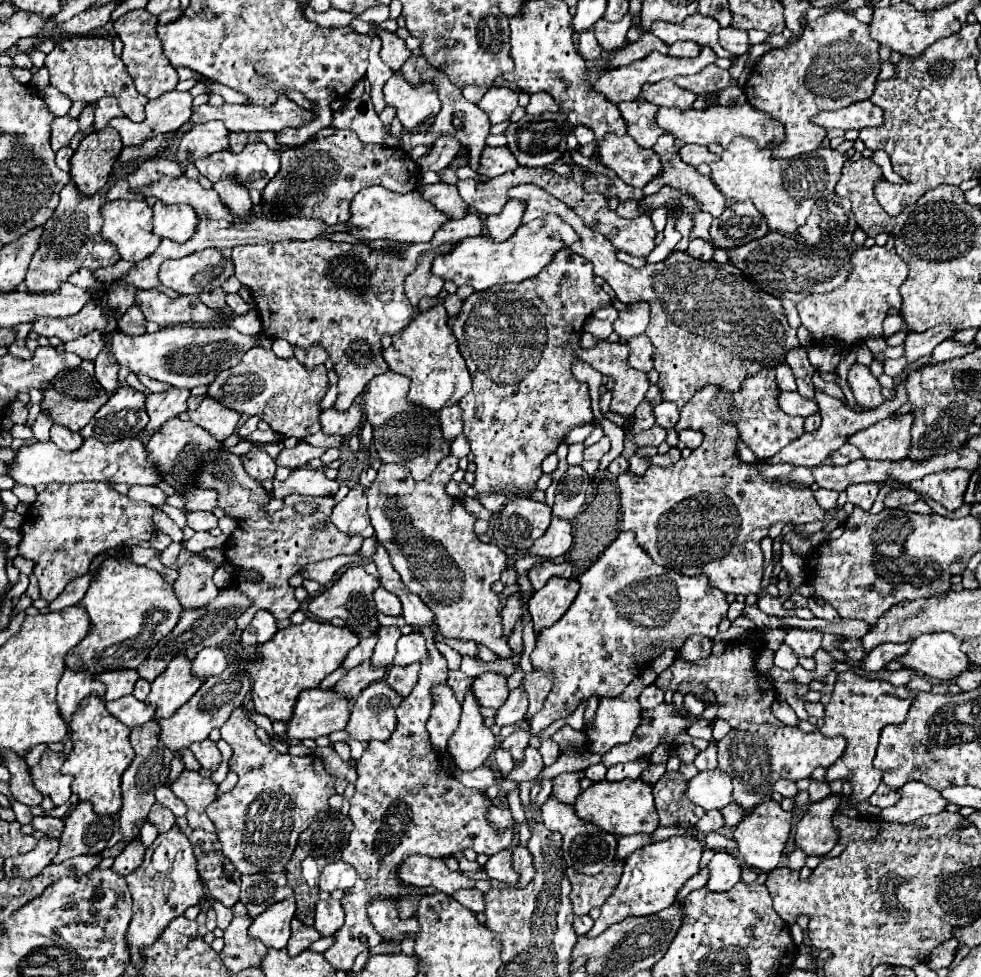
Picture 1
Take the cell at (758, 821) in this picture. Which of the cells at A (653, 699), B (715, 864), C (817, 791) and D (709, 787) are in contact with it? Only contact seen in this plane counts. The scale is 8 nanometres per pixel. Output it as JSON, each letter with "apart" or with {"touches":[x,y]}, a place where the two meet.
{"A":"apart","B":{"touches":[739,859]},"C":"apart","D":"apart"}

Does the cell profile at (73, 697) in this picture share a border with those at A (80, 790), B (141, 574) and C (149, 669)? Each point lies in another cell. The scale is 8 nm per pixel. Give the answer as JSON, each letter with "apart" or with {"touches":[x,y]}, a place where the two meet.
{"A":{"touches":[82,702]},"B":{"touches":[84,672]},"C":"apart"}

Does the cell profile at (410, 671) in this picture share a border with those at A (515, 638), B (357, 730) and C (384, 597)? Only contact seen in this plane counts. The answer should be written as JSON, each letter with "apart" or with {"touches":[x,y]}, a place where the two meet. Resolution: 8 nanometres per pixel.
{"A":"apart","B":{"touches":[392,687]},"C":"apart"}

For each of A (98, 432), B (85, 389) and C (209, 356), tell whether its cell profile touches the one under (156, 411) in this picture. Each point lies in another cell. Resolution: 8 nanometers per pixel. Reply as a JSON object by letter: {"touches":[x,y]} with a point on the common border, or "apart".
{"A":{"touches":[146,412]},"B":"apart","C":{"touches":[180,388]}}

